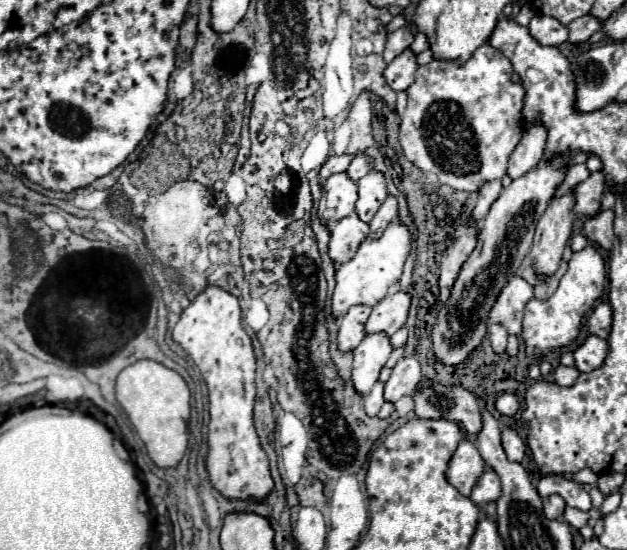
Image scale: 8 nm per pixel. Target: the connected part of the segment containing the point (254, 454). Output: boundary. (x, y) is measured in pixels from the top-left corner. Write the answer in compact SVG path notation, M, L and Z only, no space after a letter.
M206 286L194 302L182 310L180 320L172 330L172 340L188 352L208 386L210 424L206 468L212 486L226 498L262 500L272 490L274 482L252 420L256 360L250 336L240 322L238 298L218 286Z

